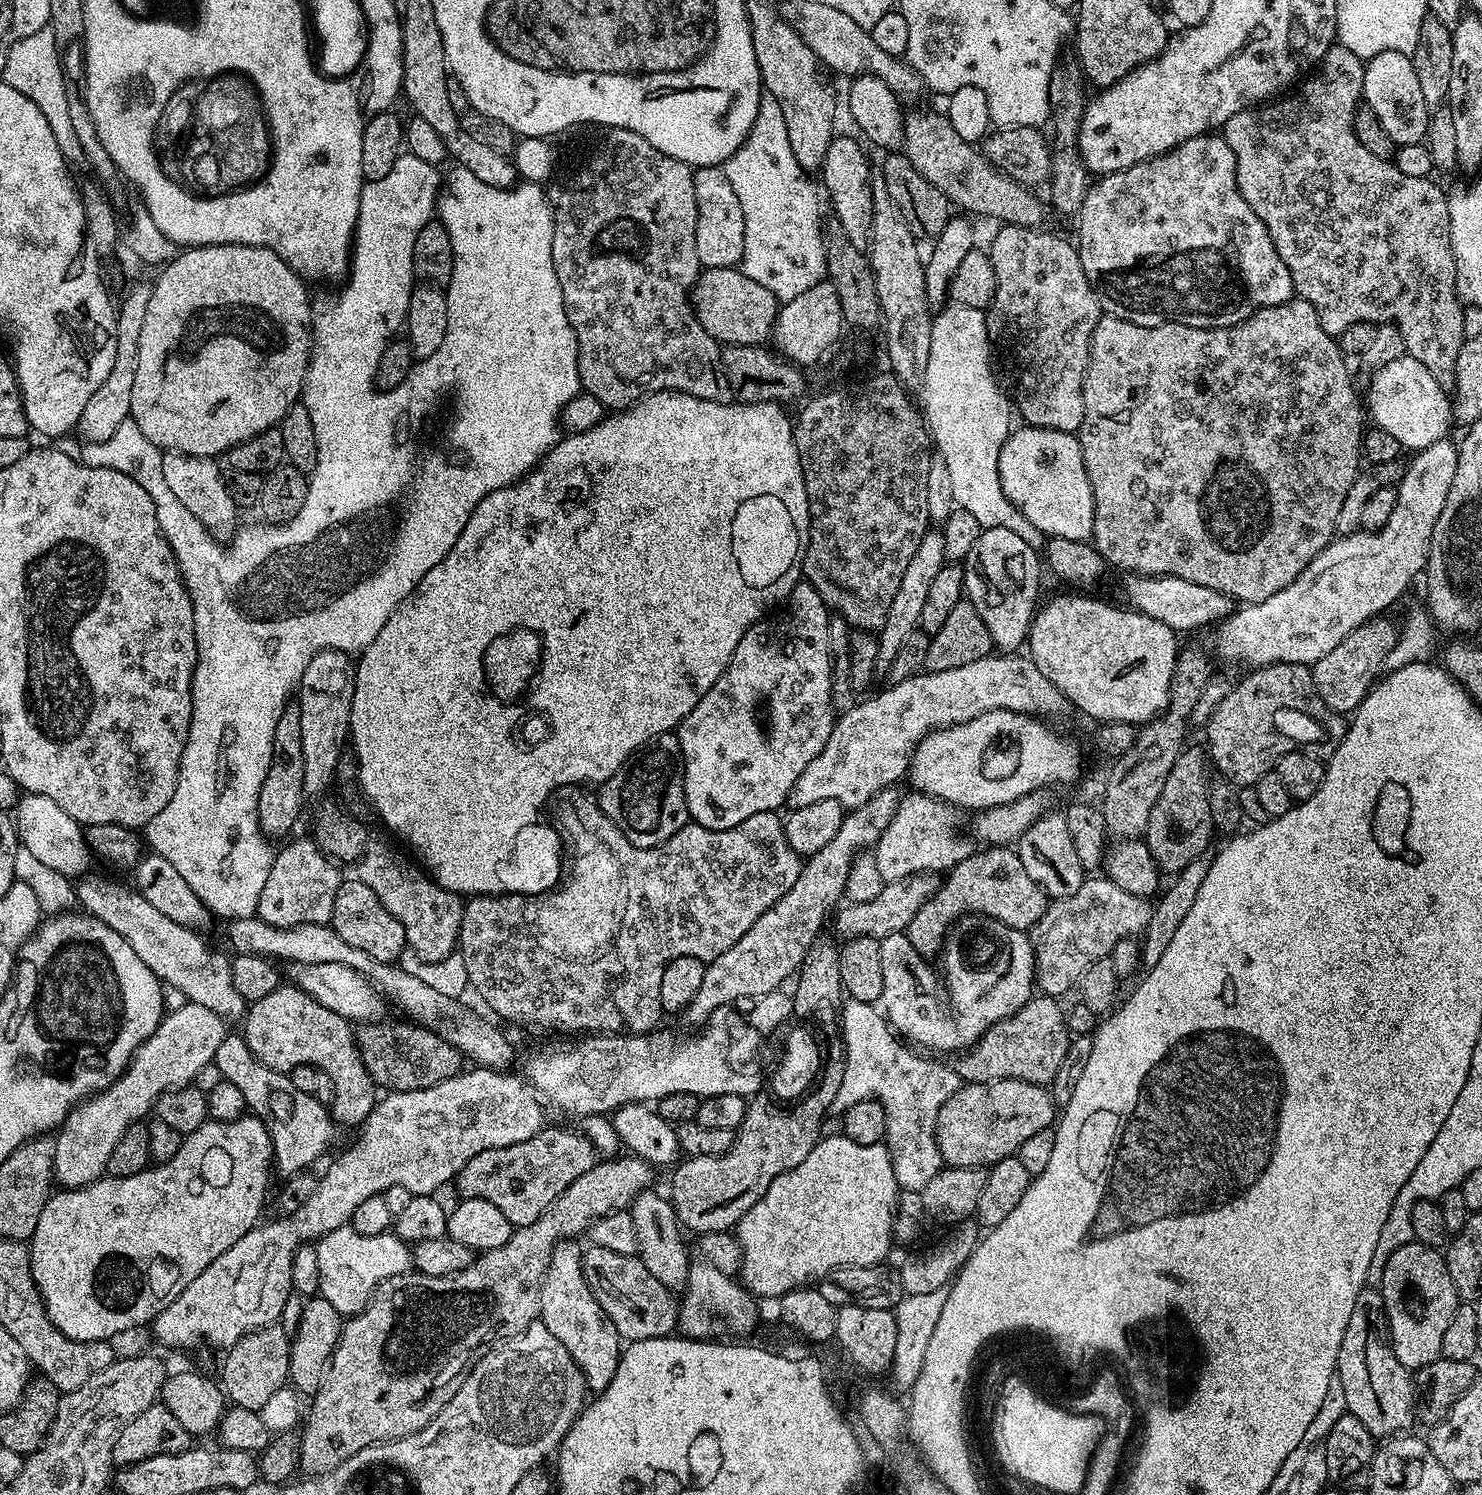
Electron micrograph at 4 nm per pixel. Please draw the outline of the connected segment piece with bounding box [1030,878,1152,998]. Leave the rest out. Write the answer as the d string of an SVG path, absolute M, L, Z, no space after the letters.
M1085 879L1074 894L1064 900L1049 903L1044 916L1030 929L1032 949L1036 951L1036 981L1035 987L1045 996L1064 998L1068 991L1075 989L1080 983L1082 974L1094 962L1107 957L1109 952L1120 940L1139 937L1147 930L1148 920L1152 917L1149 901L1143 896L1135 896L1127 890L1122 890L1113 880Z

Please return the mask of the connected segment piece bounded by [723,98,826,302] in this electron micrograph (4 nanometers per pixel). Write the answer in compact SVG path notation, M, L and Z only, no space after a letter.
M771 98L760 101L754 124L744 145L723 165L726 178L730 178L730 186L734 186L734 195L738 198L738 206L742 206L744 219L744 257L742 271L754 282L759 282L774 294L777 301L798 298L798 294L810 290L810 286L821 283L825 279L824 237L822 235L822 219L820 220L820 204L816 196L808 192L806 170L794 158L790 150L790 138L786 138L786 118Z

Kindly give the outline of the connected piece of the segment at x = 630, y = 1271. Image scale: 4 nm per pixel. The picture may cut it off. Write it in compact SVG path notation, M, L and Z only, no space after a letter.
M596 1248L596 1261L591 1261L587 1273L588 1285L596 1293L600 1308L614 1322L614 1330L628 1342L670 1336L677 1331L680 1310L673 1289L662 1286L650 1270L636 1256L614 1254L605 1248Z

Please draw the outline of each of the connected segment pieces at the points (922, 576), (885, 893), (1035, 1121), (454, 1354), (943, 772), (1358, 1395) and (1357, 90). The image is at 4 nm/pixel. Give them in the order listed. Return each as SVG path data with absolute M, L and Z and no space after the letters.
M930 530L918 542L918 550L914 550L914 558L906 565L906 570L902 573L902 582L898 582L898 590L894 590L894 599L890 601L890 610L886 614L886 622L878 630L878 662L877 669L886 670L894 662L898 650L907 642L912 633L917 631L922 605L926 603L926 597L930 590L930 582L938 570L945 566L944 543L942 542L942 531Z
M921 874L906 877L904 880L890 881L885 883L876 898L872 898L868 902L845 903L843 906L837 907L834 919L831 921L832 928L844 942L856 940L859 936L872 936L875 940L882 941L890 934L904 932L910 918L914 918L914 914L918 914L920 907L935 894L937 887L937 877L932 874Z
M992 1080L988 1084L964 1084L949 1095L936 1115L936 1145L941 1161L954 1168L984 1168L997 1164L1002 1158L1015 1156L1026 1138L1052 1128L1058 1116L1052 1093L1043 1084L1021 1080Z
M631 1154L623 1156L625 1157L622 1160L616 1160L620 1158L601 1159L593 1168L586 1170L586 1174L582 1174L582 1178L574 1178L574 1182L570 1182L570 1186L566 1186L566 1190L562 1190L562 1194L558 1199L538 1219L530 1222L530 1226L516 1228L511 1238L506 1242L506 1246L498 1246L494 1250L477 1255L473 1259L472 1264L466 1266L466 1270L453 1272L450 1276L405 1274L402 1276L392 1276L388 1280L383 1280L376 1287L376 1291L373 1292L371 1298L368 1300L368 1304L363 1310L354 1316L347 1317L343 1321L340 1337L336 1343L336 1349L332 1351L332 1359L328 1362L328 1370L324 1378L324 1383L321 1384L320 1389L311 1397L312 1409L309 1412L307 1409L306 1419L302 1424L304 1436L302 1432L298 1440L300 1449L299 1471L308 1478L313 1476L326 1476L338 1466L342 1466L342 1462L346 1462L354 1454L358 1454L358 1450L369 1448L371 1444L382 1444L386 1440L401 1440L404 1436L412 1436L415 1432L420 1432L441 1412L446 1406L446 1402L450 1402L450 1398L454 1398L454 1394L458 1394L464 1377L468 1375L468 1371L472 1369L472 1365L476 1363L476 1358L481 1352L491 1348L493 1344L499 1344L502 1340L509 1340L510 1337L527 1330L537 1319L540 1310L540 1287L544 1281L544 1275L546 1274L548 1263L552 1257L552 1251L556 1248L556 1245L561 1240L570 1240L579 1237L579 1232L587 1233L592 1227L593 1220L601 1220L601 1218L611 1212L623 1212L631 1209L634 1198L638 1198L638 1194L647 1192L653 1187L653 1165Z
M990 710L970 718L970 722L952 724L948 728L938 728L930 735L924 736L915 750L912 761L908 764L907 779L912 779L911 787L915 791L932 796L938 801L953 805L957 809L972 808L983 810L997 808L1028 796L1032 792L1048 790L1051 784L1072 784L1084 768L1084 756L1080 748L1068 736L1047 728L1045 721L1033 718L1025 712L1010 710Z
M1365 1290L1354 1302L1354 1314L1346 1322L1346 1334L1342 1334L1342 1346L1338 1350L1335 1379L1342 1382L1342 1394L1346 1394L1348 1412L1374 1438L1391 1438L1403 1433L1414 1420L1414 1409L1418 1404L1418 1393L1414 1376L1398 1362L1392 1353L1386 1335L1388 1318L1384 1315L1384 1303L1379 1291Z
M1333 46L1313 71L1317 72L1293 96L1284 94L1255 108L1243 108L1238 114L1234 114L1234 118L1224 123L1222 135L1230 150L1234 150L1236 185L1242 198L1248 203L1249 213L1264 223L1264 228L1268 231L1267 239L1276 247L1276 253L1290 270L1293 289L1298 293L1299 299L1316 307L1321 326L1329 330L1343 330L1355 324L1393 323L1400 331L1405 353L1422 362L1422 366L1426 366L1426 370L1430 370L1430 374L1434 374L1434 378L1440 381L1441 385L1448 386L1453 383L1458 350L1466 339L1463 312L1465 309L1456 294L1456 263L1452 257L1450 242L1448 196L1432 178L1410 178L1402 174L1402 170L1398 170L1392 160L1378 158L1378 154L1370 154L1370 150L1362 146L1356 133L1356 110L1361 107L1364 94L1364 65L1365 61L1350 50Z

